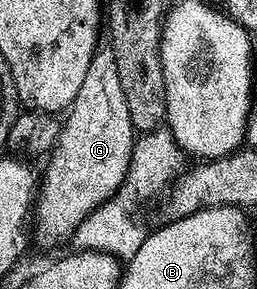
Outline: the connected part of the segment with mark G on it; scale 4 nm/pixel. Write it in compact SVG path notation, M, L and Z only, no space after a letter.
M110 48L97 49L96 55L90 60L86 77L82 80L82 88L78 88L78 96L74 96L66 117L63 119L56 146L47 155L48 167L44 174L42 170L42 181L34 203L34 242L48 250L62 245L67 238L69 241L86 220L86 216L111 200L130 177L133 167L132 152L138 141L138 134L131 124L118 74L118 63L114 61L114 52Z

